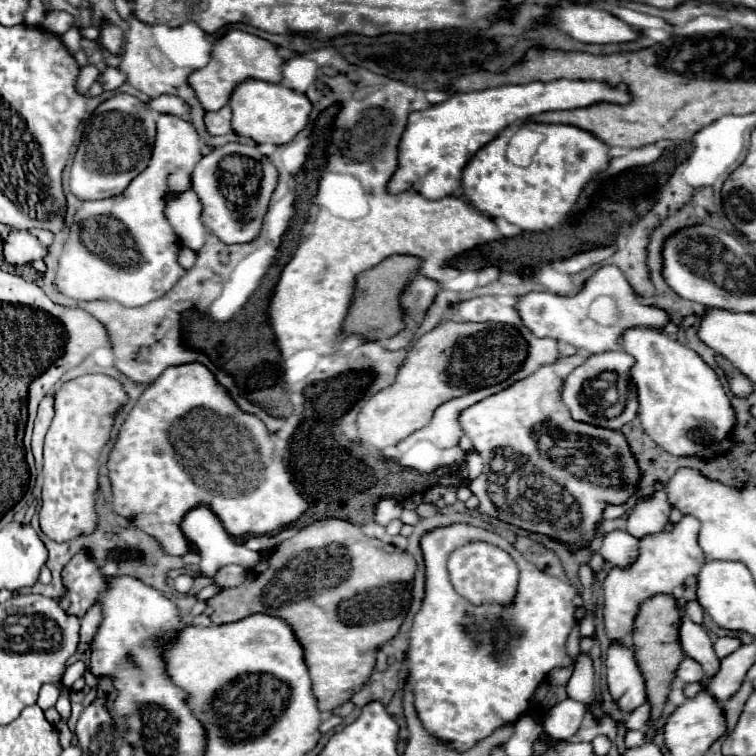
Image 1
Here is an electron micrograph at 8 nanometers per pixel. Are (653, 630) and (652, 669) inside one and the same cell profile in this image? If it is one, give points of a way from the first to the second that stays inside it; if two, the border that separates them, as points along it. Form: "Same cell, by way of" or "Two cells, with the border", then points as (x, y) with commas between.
Same cell, by way of (655, 649)

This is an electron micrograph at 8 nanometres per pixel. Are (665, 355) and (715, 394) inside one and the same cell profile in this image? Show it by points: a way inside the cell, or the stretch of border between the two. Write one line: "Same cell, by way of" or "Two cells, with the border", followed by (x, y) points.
Same cell, by way of (687, 382)

